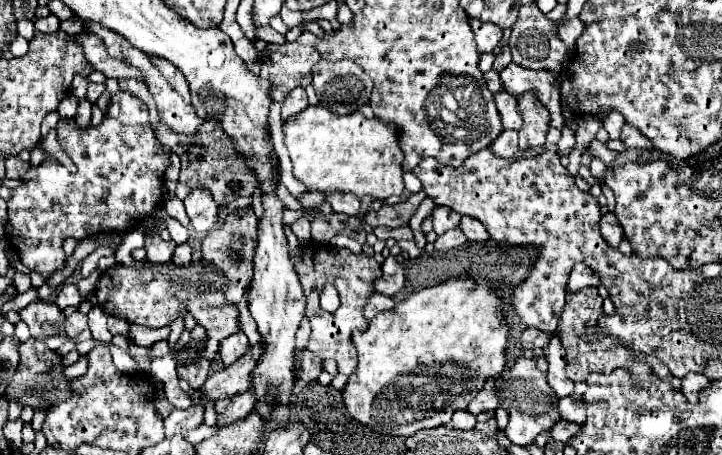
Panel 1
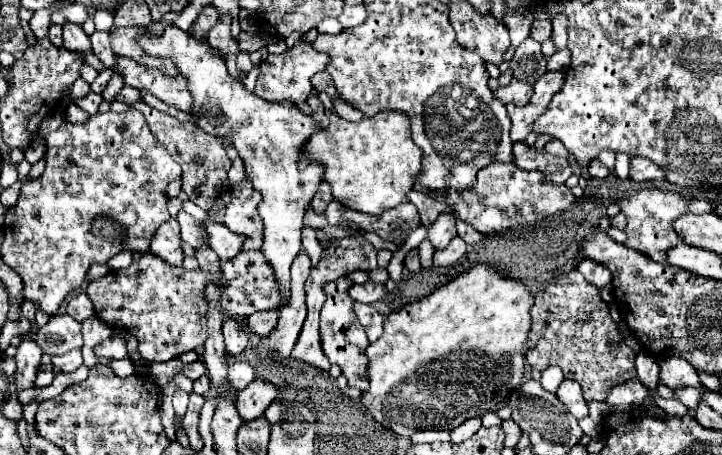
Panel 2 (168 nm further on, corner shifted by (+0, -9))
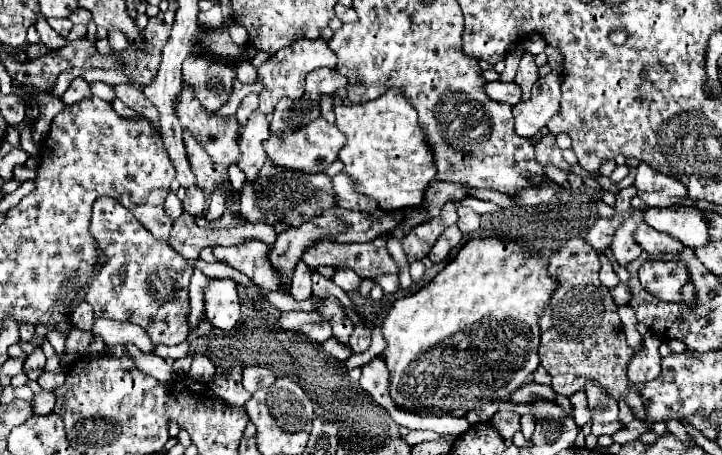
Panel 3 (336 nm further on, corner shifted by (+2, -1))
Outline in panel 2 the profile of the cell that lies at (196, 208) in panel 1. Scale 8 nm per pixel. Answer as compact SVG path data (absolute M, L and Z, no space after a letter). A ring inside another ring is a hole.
M202 220L200 230L206 234L206 238L204 238L206 244L218 254L220 260L228 260L240 252L244 238L230 232L224 224L214 222L214 220Z

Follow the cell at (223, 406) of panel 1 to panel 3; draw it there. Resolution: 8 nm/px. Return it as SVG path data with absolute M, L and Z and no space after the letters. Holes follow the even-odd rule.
M246 366L244 368L242 384L248 392L258 390L258 386L270 386L270 384L274 384L274 380L276 380L276 376L270 368L264 368L264 366Z

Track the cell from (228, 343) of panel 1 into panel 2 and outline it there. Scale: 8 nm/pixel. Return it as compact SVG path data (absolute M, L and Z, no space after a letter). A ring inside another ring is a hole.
M228 320L224 322L222 326L224 330L224 342L226 342L226 352L232 354L232 356L238 356L244 352L244 338L248 338L248 334L244 334L244 330L234 322L234 320Z

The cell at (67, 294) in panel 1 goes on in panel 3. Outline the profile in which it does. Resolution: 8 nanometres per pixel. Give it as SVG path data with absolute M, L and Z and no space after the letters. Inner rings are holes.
M80 302L80 304L72 310L72 324L74 324L78 330L82 330L82 332L92 332L94 314L92 314L88 302Z

